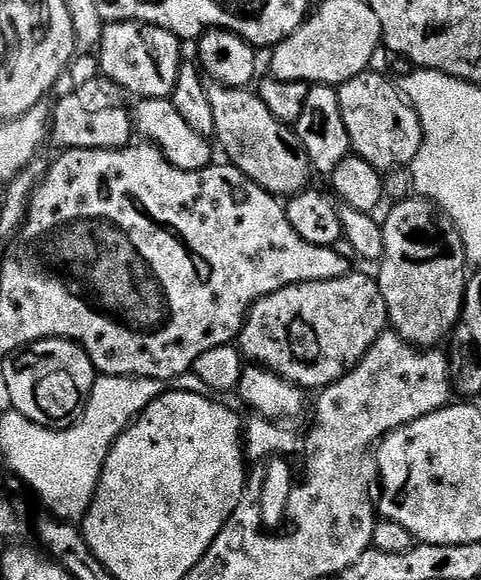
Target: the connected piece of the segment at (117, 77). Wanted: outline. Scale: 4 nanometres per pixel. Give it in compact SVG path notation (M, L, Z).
M110 22L101 29L98 51L100 70L105 79L119 86L137 99L171 99L174 84L178 84L178 72L182 65L180 58L181 39L175 38L157 26L145 22Z

